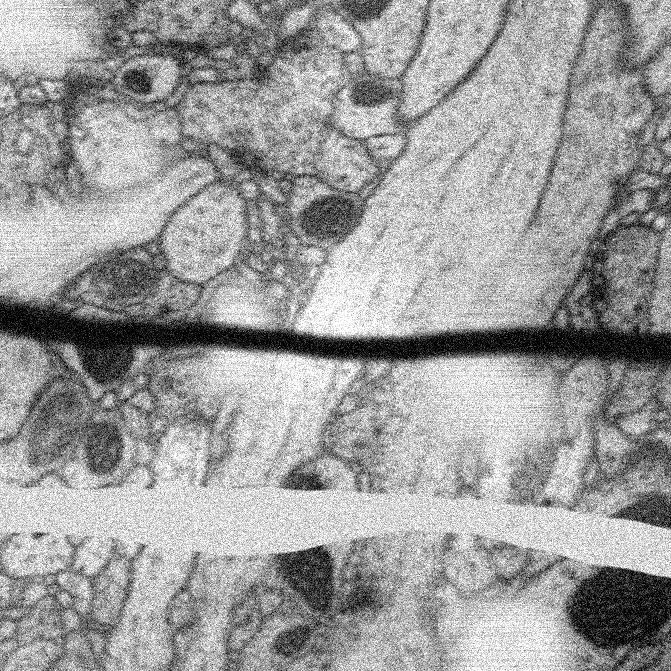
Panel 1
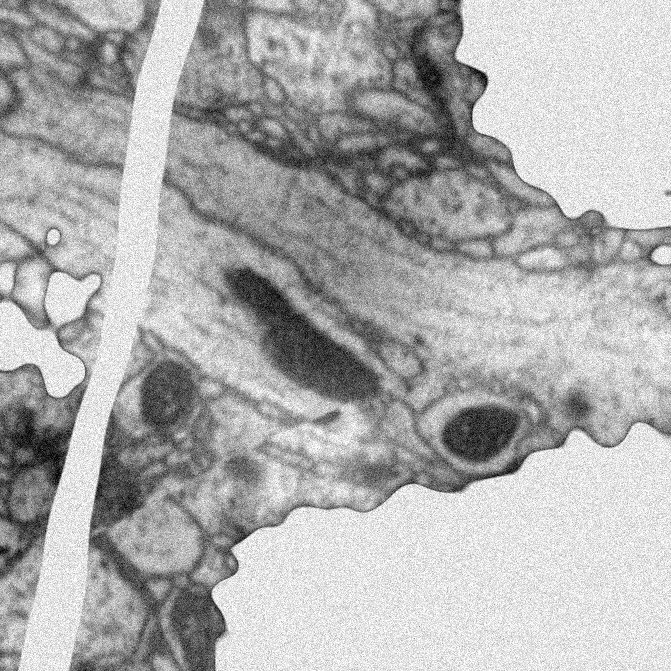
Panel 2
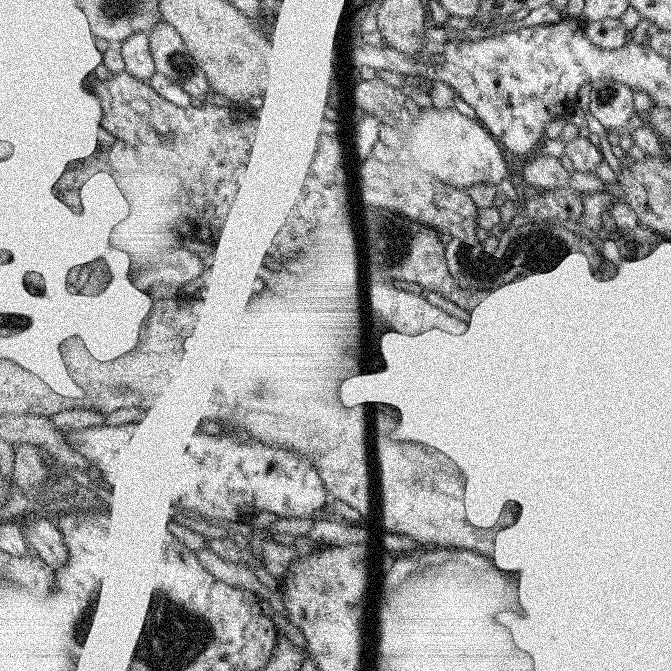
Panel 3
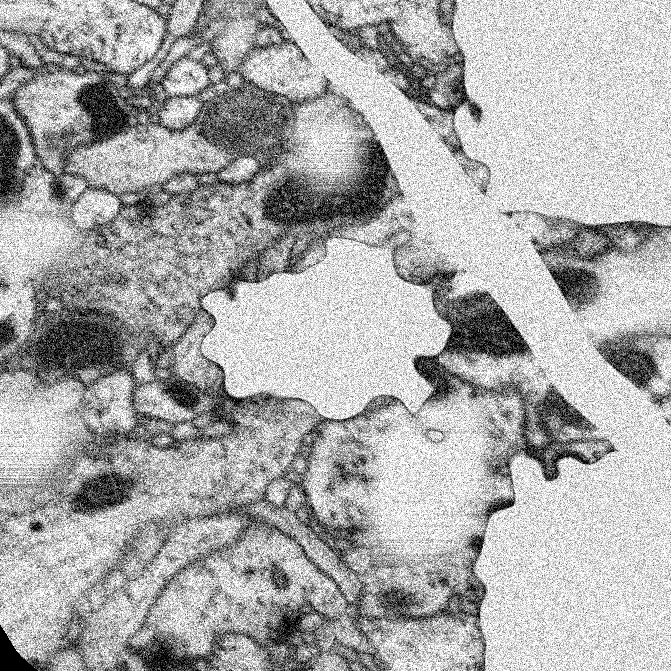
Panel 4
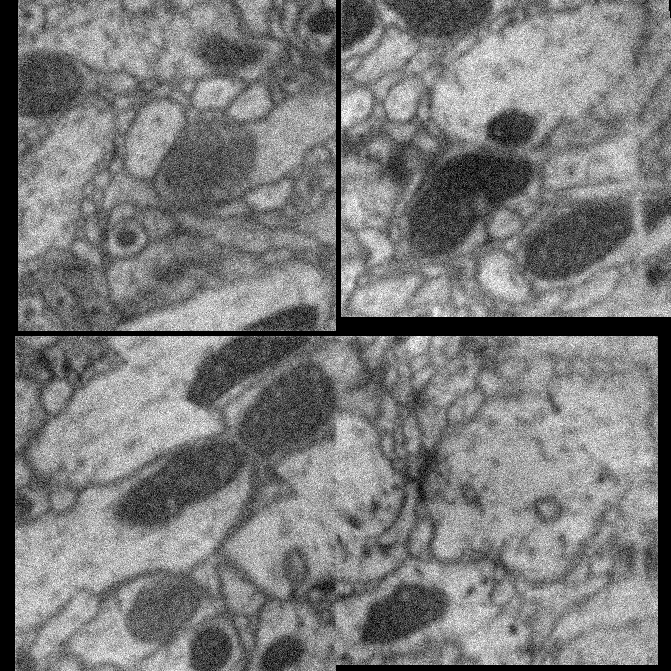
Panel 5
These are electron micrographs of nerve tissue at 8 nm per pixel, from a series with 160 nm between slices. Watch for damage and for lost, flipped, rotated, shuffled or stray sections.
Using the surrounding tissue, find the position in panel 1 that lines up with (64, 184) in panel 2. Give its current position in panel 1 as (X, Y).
(510, 136)

